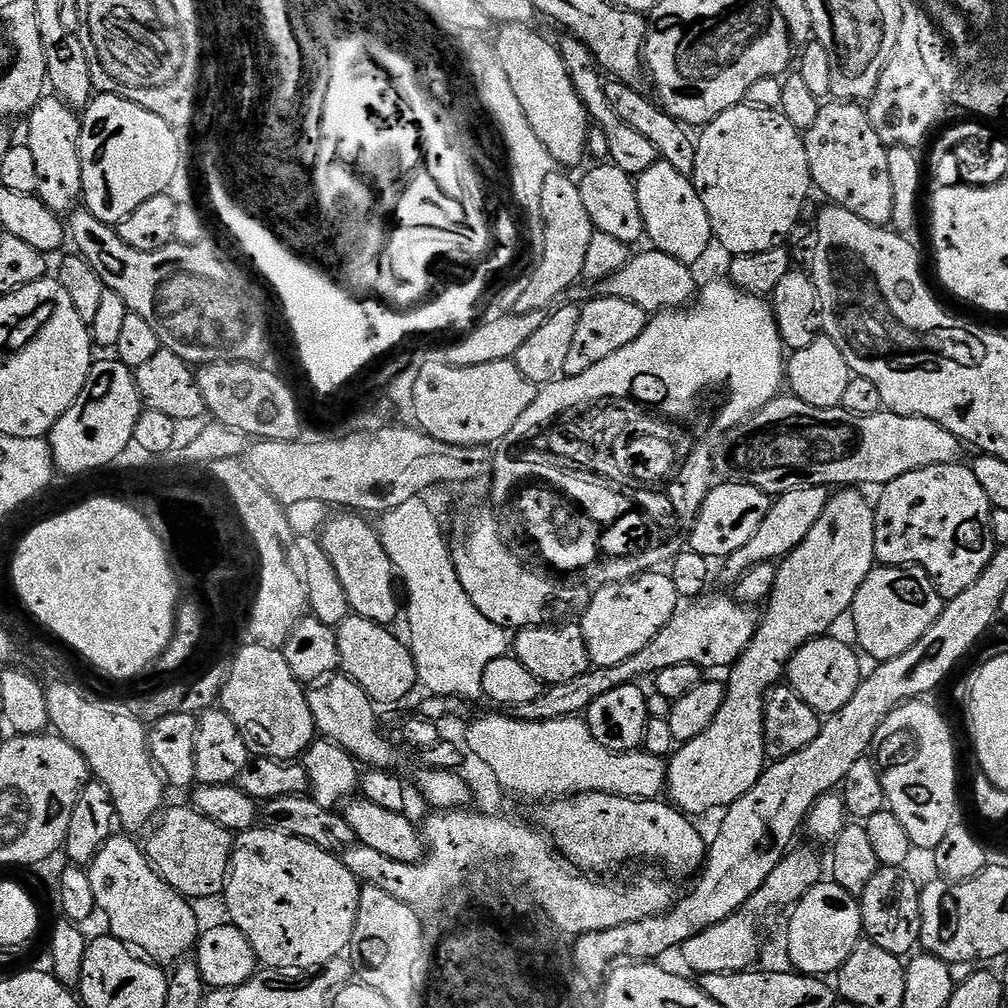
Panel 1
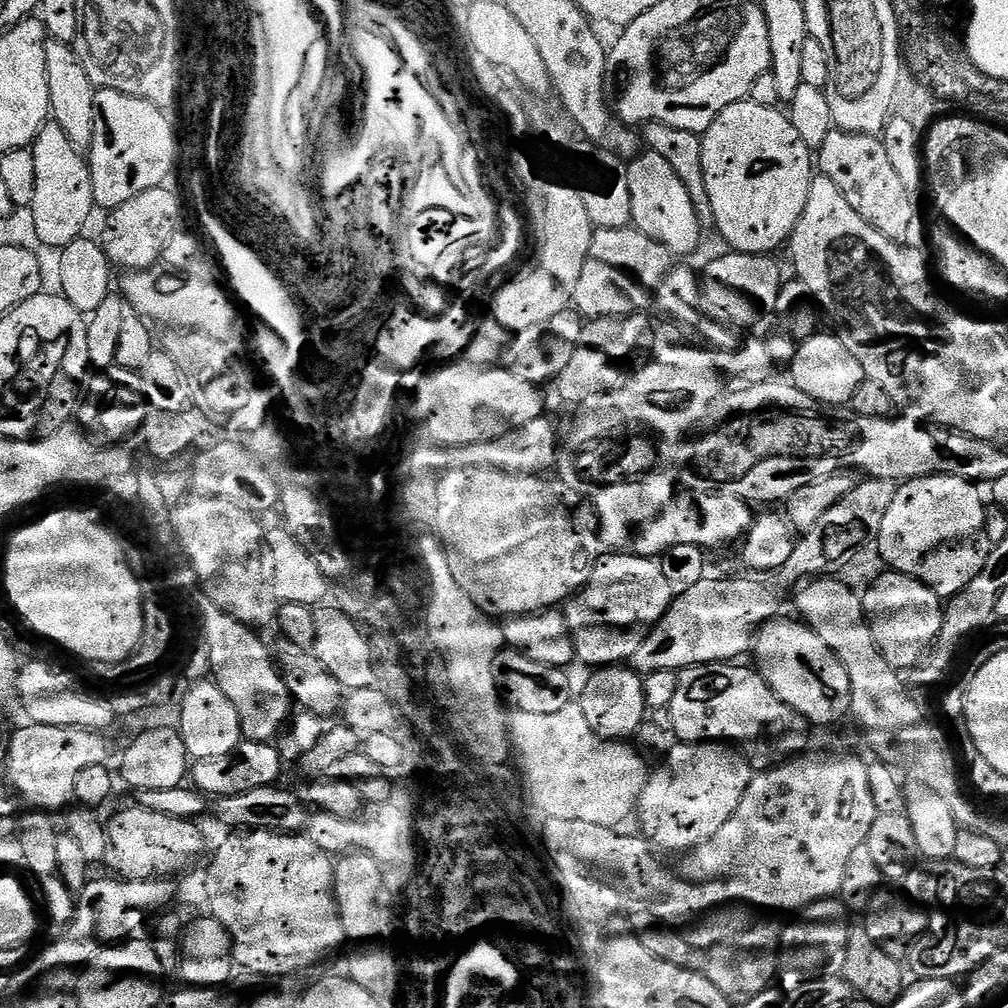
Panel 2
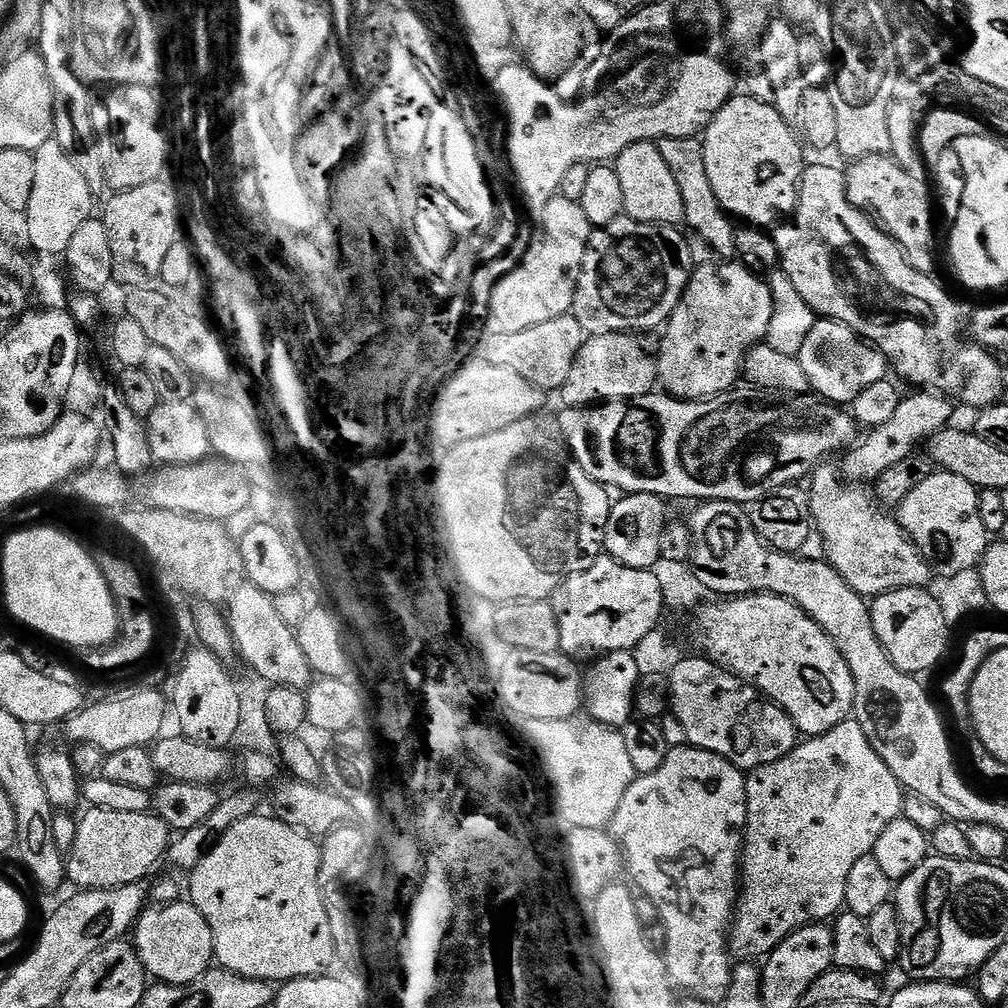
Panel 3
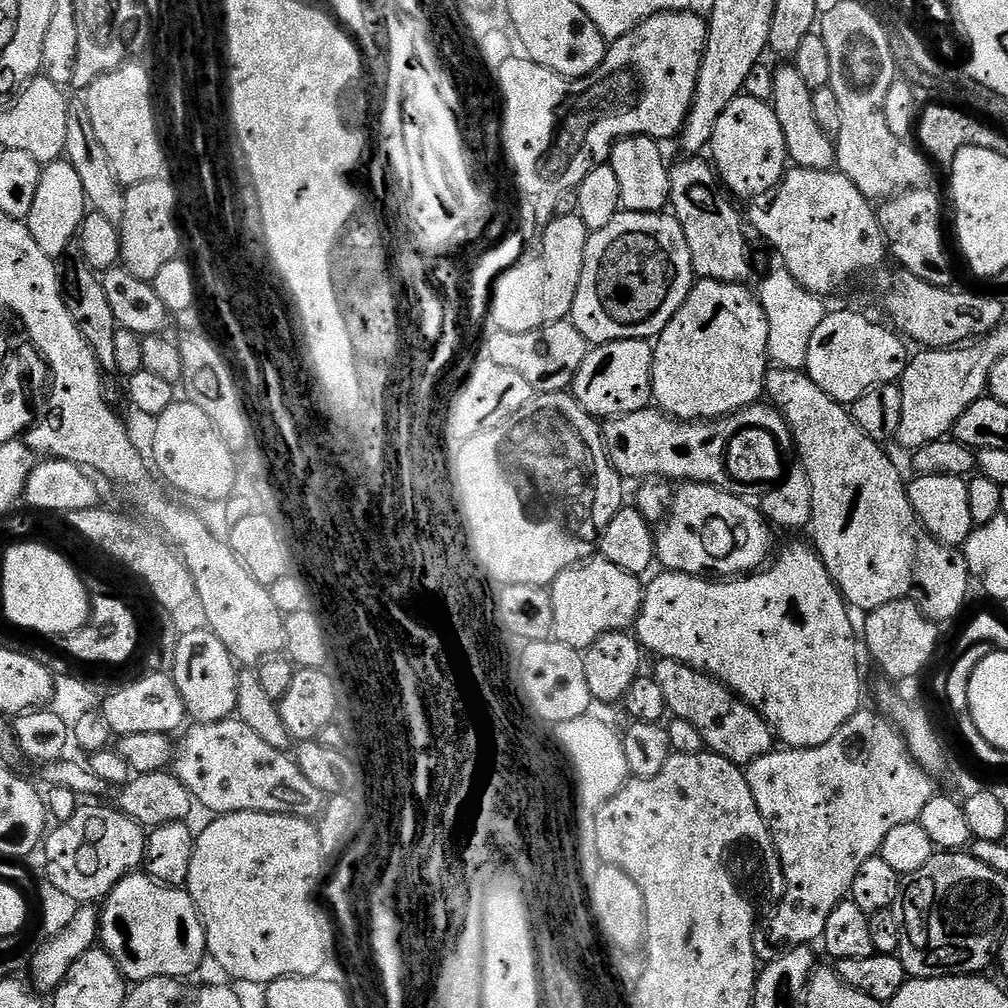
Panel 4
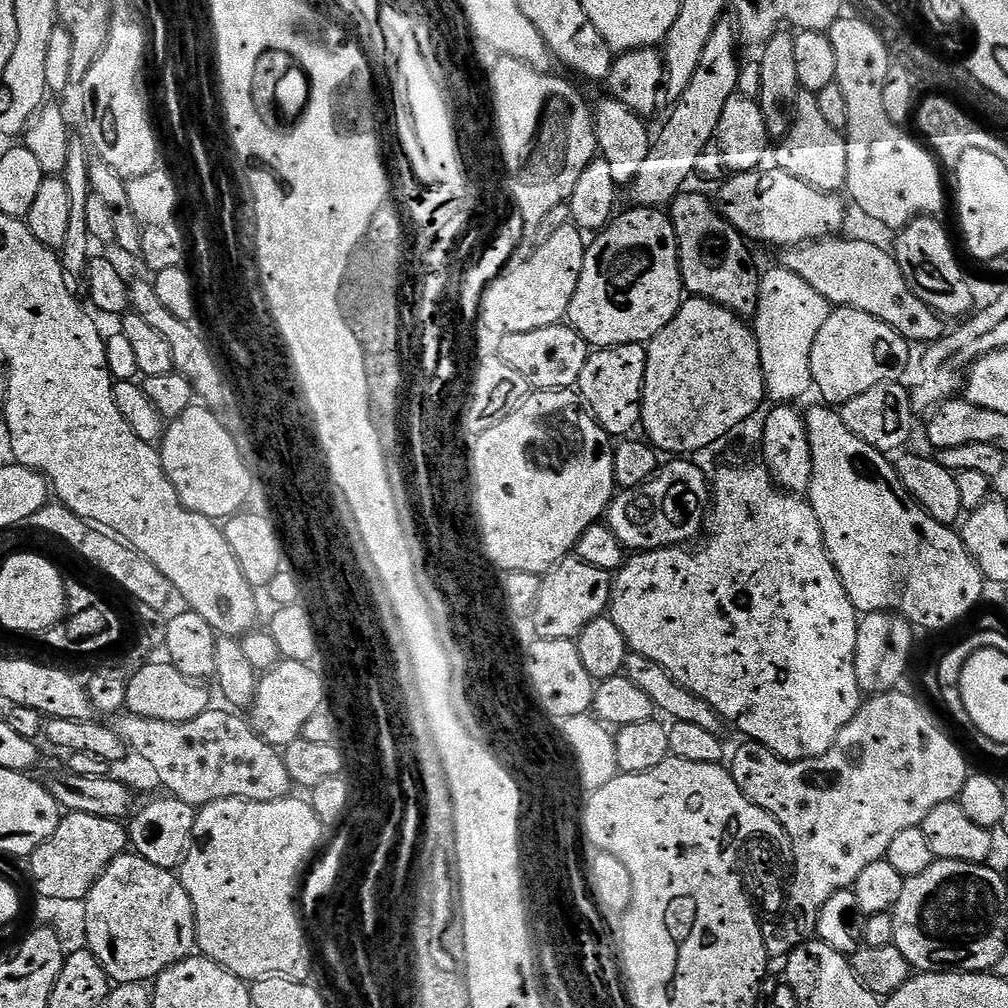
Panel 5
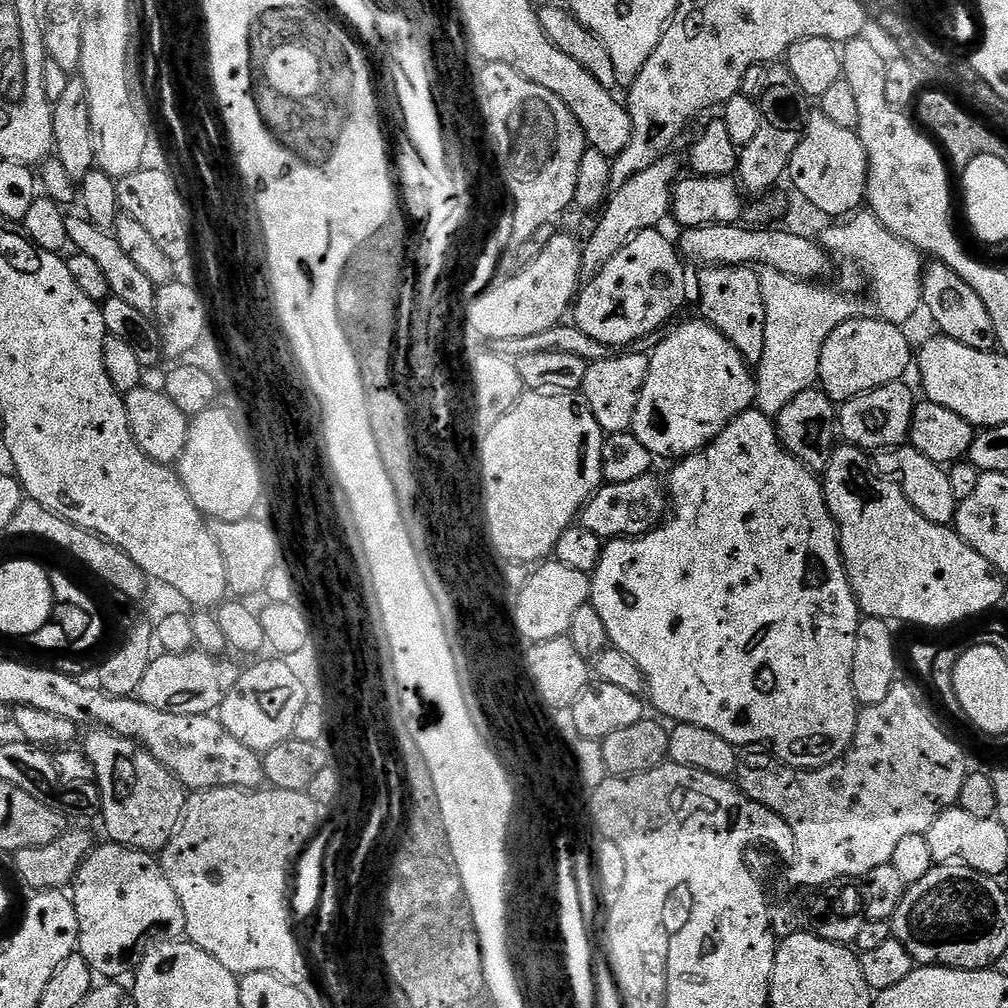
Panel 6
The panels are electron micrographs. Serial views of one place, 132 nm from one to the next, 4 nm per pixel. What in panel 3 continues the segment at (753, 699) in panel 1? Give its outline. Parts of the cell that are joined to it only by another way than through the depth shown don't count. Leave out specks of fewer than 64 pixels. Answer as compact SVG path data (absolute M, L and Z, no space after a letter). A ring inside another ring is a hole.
M685 746L673 748L669 751L666 762L654 770L654 774L637 776L633 784L622 794L622 802L618 802L618 810L614 810L614 818L610 825L610 834L620 844L620 850L624 853L624 863L627 875L632 875L631 883L637 889L641 888L643 895L654 902L659 927L664 927L664 948L662 955L666 965L667 975L673 985L685 988L685 993L691 994L701 1002L707 1000L723 1001L728 995L728 989L732 987L732 970L734 957L730 951L730 933L736 905L738 903L738 881L741 879L742 845L748 826L748 799L746 798L746 776L741 769L734 767L726 758L722 758L716 752L707 752L701 748Z

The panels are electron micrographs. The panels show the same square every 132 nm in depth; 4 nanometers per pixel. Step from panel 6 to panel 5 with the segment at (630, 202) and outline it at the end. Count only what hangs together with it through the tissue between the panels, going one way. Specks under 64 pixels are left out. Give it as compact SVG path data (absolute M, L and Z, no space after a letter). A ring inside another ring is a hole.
M725 18L719 20L716 23L716 29L712 31L710 36L710 42L706 42L706 50L702 50L702 58L698 62L698 70L694 70L694 78L690 78L690 86L686 86L686 90L680 95L675 97L674 103L676 104L672 108L672 113L668 116L668 121L660 128L660 133L655 133L654 139L652 141L652 148L646 154L646 162L642 164L642 170L638 172L638 178L630 185L630 192L637 205L641 208L659 208L663 209L665 206L671 205L672 201L680 195L682 189L685 187L684 184L692 176L692 171L700 164L700 155L708 148L708 143L715 141L717 139L718 133L720 131L720 119L722 118L722 110L726 110L726 102L730 102L732 96L737 95L738 89L736 88L740 84L740 52L736 49L736 44L738 45L738 29L731 19Z

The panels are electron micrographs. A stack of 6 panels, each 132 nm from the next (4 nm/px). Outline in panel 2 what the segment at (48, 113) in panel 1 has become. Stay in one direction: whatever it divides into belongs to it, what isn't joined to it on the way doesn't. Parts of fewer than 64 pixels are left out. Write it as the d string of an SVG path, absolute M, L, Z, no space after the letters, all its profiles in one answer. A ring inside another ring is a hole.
M54 122L44 124L40 133L36 135L35 142L30 146L34 154L34 202L30 209L32 215L32 228L36 236L48 248L63 250L70 242L81 239L84 227L88 224L92 212L96 208L96 199L92 189L92 170L88 161L82 155L81 149L76 148L70 138Z

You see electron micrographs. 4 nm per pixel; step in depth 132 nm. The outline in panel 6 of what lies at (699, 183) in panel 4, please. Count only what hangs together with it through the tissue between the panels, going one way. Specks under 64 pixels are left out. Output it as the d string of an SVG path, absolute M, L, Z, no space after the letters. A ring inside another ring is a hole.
M704 266L700 272L700 308L703 319L712 324L731 342L749 366L762 362L766 337L766 306L762 302L760 272L752 266L713 268Z

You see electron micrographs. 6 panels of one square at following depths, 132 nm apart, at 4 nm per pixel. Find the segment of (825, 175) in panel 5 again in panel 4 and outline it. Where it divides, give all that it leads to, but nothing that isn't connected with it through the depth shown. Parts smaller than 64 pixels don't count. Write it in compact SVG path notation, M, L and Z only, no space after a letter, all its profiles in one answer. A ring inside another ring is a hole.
M784 62L780 69L772 76L772 109L778 114L778 126L782 126L782 134L786 138L786 150L789 161L795 167L806 170L822 170L823 172L835 169L836 146L833 137L827 136L814 119L814 104L812 88L806 86L801 78L795 63Z

